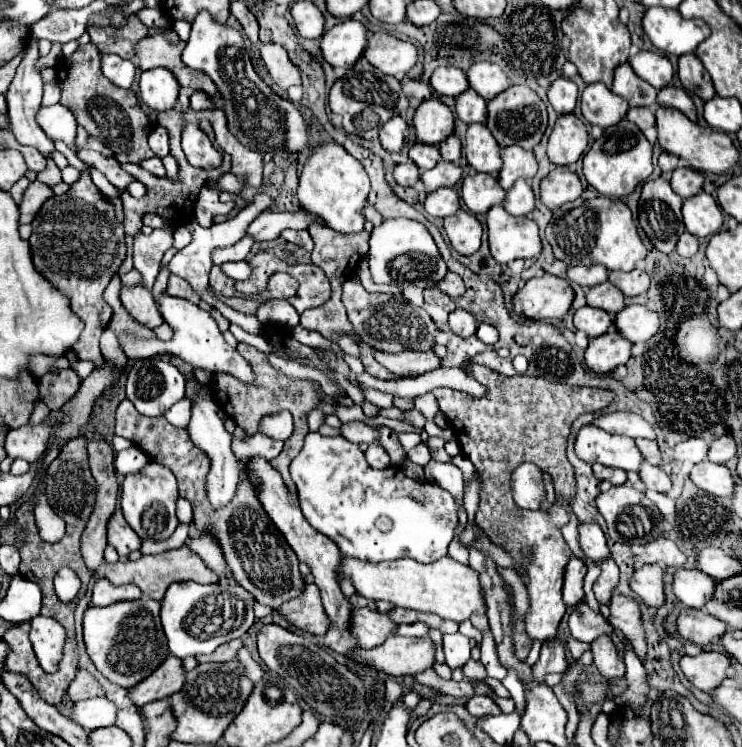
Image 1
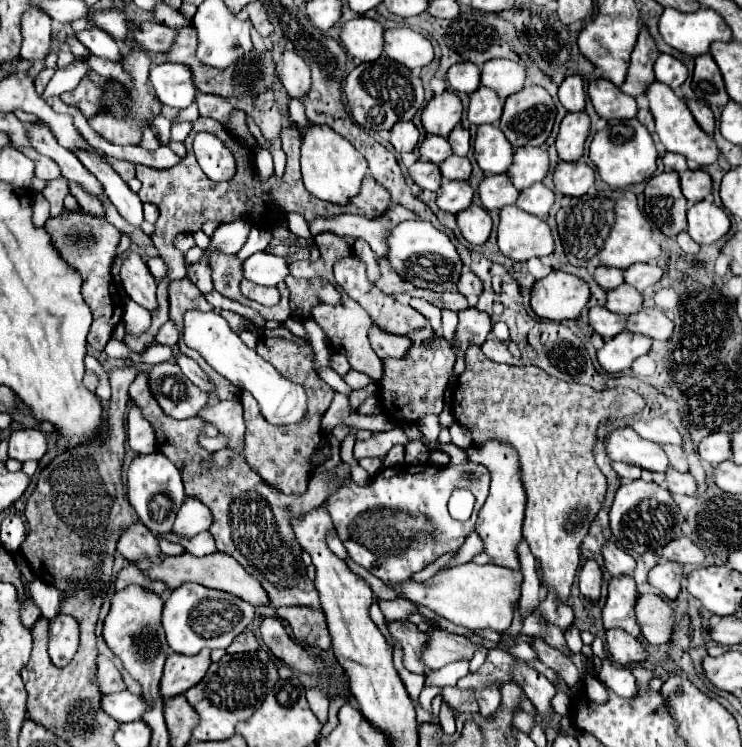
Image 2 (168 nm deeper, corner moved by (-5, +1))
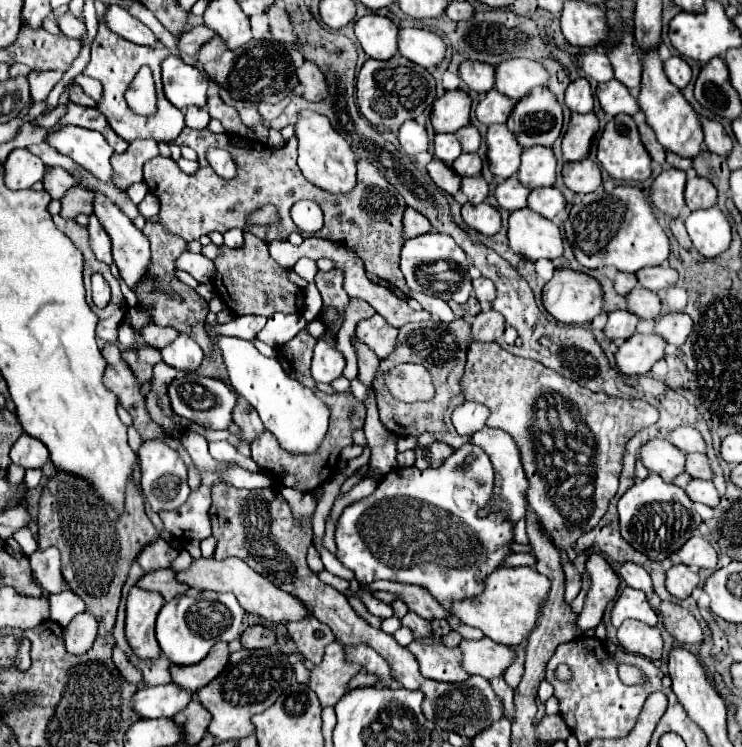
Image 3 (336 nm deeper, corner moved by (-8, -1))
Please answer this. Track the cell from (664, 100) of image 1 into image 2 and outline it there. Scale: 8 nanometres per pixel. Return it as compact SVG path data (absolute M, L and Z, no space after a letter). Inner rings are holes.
M689 100L687 106L689 106L691 114L695 116L699 128L701 128L705 134L711 136L713 130L715 130L715 116L713 116L711 108L709 108L707 104L703 104L703 102L697 102L697 100Z

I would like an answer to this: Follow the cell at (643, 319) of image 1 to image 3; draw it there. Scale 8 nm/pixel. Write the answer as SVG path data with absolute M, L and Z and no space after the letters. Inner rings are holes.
M666 314L656 320L654 334L660 334L668 344L680 346L688 338L692 326L694 322L688 314Z

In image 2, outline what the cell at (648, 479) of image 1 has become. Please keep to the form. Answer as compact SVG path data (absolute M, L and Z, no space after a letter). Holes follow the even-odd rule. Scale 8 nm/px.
M667 470L667 488L673 494L693 496L697 492L697 482L689 472L681 474L681 472L675 472L675 470Z

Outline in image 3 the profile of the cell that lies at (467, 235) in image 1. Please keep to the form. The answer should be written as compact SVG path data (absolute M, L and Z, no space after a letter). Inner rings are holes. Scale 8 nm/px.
M464 204L462 206L462 220L476 232L494 236L500 230L500 214L494 206L482 204Z

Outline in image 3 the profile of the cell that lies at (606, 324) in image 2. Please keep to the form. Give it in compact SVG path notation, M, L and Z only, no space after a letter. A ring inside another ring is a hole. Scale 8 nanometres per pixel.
M614 310L614 312L608 312L608 322L604 326L604 334L608 340L626 340L634 334L634 328L636 328L636 322L638 318L626 310Z

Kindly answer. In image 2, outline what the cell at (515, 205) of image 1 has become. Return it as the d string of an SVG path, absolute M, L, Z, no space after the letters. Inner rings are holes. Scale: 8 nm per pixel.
M537 182L537 184L525 188L525 190L519 194L519 198L517 198L515 204L517 204L521 210L525 210L525 212L543 218L543 216L547 216L547 212L551 210L553 202L555 202L553 190L549 190L543 182Z

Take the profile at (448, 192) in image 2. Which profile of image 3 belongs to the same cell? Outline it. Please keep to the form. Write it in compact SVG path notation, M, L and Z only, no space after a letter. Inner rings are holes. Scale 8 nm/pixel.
M474 176L474 178L462 178L462 186L460 192L464 194L466 202L470 204L480 204L484 202L484 198L488 196L488 184L482 176Z

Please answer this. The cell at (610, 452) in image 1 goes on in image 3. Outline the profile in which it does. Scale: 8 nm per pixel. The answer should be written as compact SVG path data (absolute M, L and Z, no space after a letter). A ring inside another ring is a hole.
M662 438L648 440L640 448L640 460L650 472L662 476L664 482L672 482L678 474L682 474L686 462L682 452Z

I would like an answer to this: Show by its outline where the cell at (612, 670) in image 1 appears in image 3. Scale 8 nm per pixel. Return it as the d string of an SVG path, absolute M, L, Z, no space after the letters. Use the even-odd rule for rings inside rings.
M626 620L618 628L618 642L630 654L640 654L650 658L652 662L660 660L662 656L662 636L658 628L644 626L636 620Z

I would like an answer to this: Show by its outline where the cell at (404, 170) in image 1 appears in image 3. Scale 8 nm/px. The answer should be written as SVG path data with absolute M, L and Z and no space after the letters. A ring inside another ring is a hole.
M432 160L428 166L426 166L426 172L430 174L430 178L432 178L432 182L440 188L440 190L444 190L444 192L448 192L448 194L456 194L458 190L460 190L460 178L452 172L452 168L448 168L444 162L440 162L440 160Z

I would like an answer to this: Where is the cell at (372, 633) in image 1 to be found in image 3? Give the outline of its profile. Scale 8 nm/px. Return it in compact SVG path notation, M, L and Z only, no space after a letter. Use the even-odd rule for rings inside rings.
M418 638L407 649L416 656L424 678L440 682L460 682L468 678L460 666L460 648L448 648L438 638Z

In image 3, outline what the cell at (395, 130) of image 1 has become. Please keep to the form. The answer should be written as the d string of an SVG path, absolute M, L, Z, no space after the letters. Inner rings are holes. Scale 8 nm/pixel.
M416 120L404 122L404 126L398 130L398 140L408 156L414 156L414 154L424 152L428 148L426 128L422 124L418 124Z

